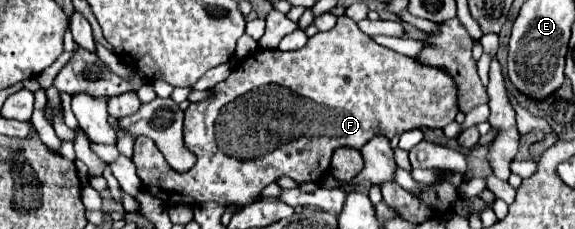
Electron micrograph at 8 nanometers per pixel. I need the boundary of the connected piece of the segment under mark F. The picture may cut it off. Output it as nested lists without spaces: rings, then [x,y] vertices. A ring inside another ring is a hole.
[[[340,16],[332,30],[318,32],[300,50],[254,52],[252,56],[244,58],[226,80],[218,82],[212,92],[214,94],[210,98],[190,104],[184,112],[184,140],[186,146],[196,154],[196,164],[192,170],[184,174],[174,172],[150,138],[136,138],[132,162],[136,164],[136,174],[144,184],[142,190],[160,198],[166,208],[178,202],[190,206],[204,202],[248,206],[260,198],[268,184],[282,176],[290,176],[300,184],[318,184],[330,172],[330,158],[334,150],[344,146],[360,150],[370,138],[374,138],[374,134],[382,134],[392,140],[394,136],[414,128],[444,128],[446,124],[454,122],[458,114],[456,86],[444,70],[424,66],[414,58],[402,56],[372,42],[372,38],[362,34],[356,22],[348,16]],[[282,94],[292,94],[290,98],[298,98],[300,102],[294,108],[290,108],[292,100],[288,100],[288,108],[272,104],[272,100],[280,98]],[[304,102],[310,102],[312,106],[318,104],[318,110],[308,106],[302,108]]]

